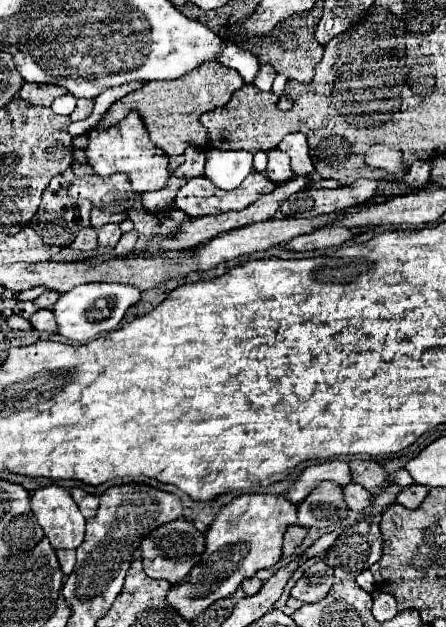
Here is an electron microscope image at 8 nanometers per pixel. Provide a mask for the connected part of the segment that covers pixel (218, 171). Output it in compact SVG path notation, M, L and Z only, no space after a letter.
M208 150L206 152L206 170L204 176L212 180L216 188L236 190L242 180L254 170L252 154L246 150Z

